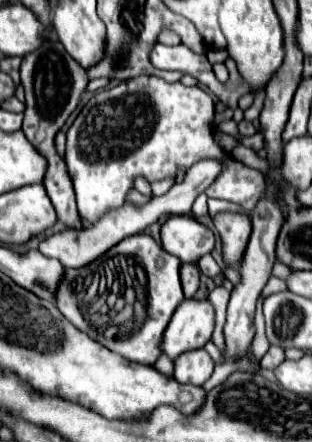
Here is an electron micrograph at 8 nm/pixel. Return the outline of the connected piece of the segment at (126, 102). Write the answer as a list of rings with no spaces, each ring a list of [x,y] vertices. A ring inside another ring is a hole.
[[[134,77],[90,97],[68,129],[64,157],[80,217],[96,223],[104,213],[120,207],[136,175],[144,175],[152,183],[168,175],[174,177],[180,165],[188,169],[206,157],[218,157],[226,163],[226,169],[206,189],[206,195],[232,201],[250,213],[262,197],[268,197],[264,175],[244,163],[236,163],[214,143],[212,117],[214,101],[206,91],[184,87],[182,83],[166,83],[160,77]]]

